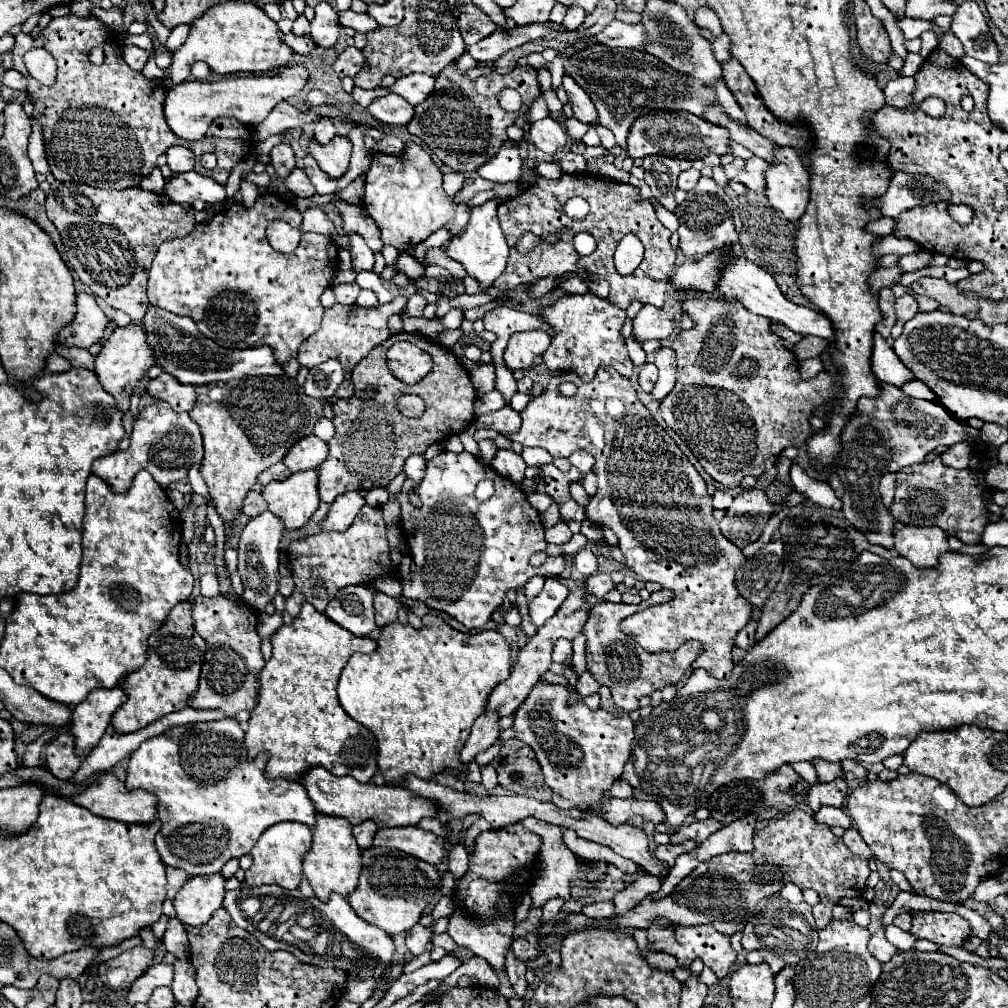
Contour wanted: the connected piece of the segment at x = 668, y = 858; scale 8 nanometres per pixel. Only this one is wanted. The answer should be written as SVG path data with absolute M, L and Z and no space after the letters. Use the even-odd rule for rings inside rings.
M685 840L685 842L681 842L681 844L659 844L659 846L655 848L655 858L661 860L661 862L667 862L669 866L673 866L673 864L675 864L675 858L677 858L679 854L691 852L695 846L697 846L697 844L693 844L691 840Z

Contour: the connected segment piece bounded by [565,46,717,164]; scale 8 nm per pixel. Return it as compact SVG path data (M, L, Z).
M591 46L571 58L565 58L565 72L591 96L599 112L599 124L615 134L617 146L621 148L621 154L615 156L617 164L627 156L623 154L625 140L637 116L655 110L687 110L695 116L703 116L705 106L717 104L713 88L701 84L687 74L675 72L673 68L643 50Z

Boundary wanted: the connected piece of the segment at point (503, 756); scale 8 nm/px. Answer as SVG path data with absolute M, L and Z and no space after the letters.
M517 738L505 740L499 754L491 760L491 766L497 770L499 786L517 794L527 794L541 802L551 800L551 792L543 782L535 752L525 742Z

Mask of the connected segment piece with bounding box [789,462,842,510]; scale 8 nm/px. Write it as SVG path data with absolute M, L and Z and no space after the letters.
M797 462L791 464L789 476L791 476L791 482L793 482L795 490L809 496L815 504L825 506L825 508L833 508L833 510L842 509L842 501L833 494L831 486L827 482L819 482L819 480L809 478Z

